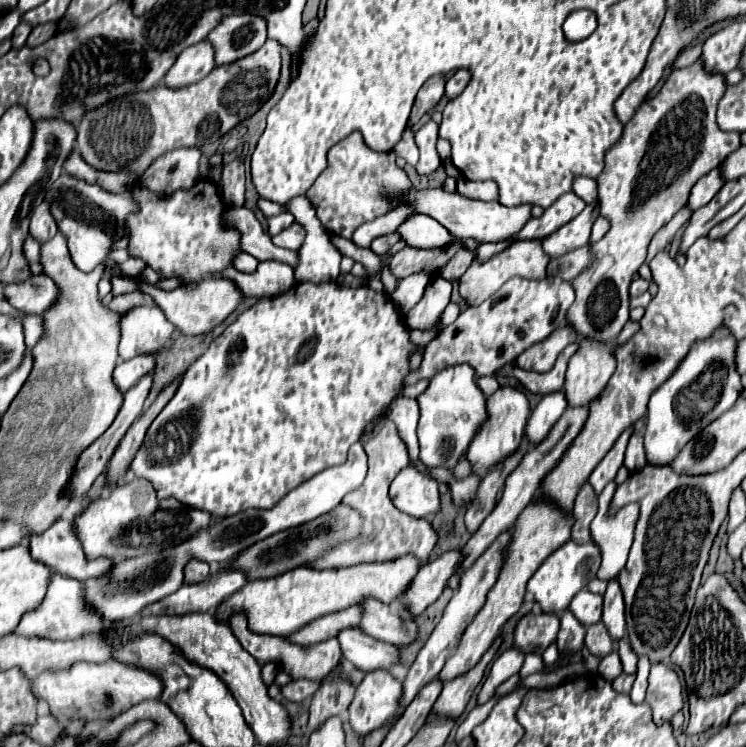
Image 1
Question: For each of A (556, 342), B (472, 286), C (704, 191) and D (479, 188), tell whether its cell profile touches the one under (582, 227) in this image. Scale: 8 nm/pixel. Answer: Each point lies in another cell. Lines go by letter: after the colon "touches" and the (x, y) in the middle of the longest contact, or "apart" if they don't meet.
A: apart
B: touches (544, 250)
C: apart
D: apart

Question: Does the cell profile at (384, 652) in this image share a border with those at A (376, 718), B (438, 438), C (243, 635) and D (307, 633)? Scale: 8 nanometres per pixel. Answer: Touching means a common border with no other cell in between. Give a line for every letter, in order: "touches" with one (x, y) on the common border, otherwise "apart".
A: touches (377, 669)
B: apart
C: touches (340, 648)
D: touches (347, 627)

